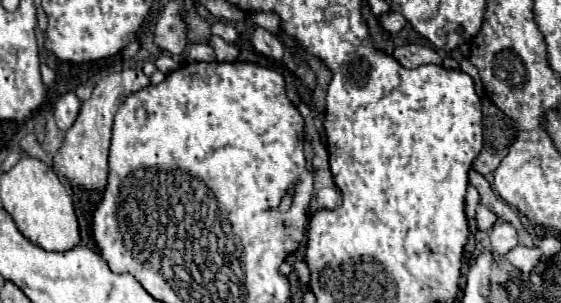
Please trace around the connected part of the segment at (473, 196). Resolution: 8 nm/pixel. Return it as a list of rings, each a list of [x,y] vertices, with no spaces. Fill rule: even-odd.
[[[467,189],[466,216],[468,216],[468,220],[470,220],[470,222],[474,222],[474,210],[476,210],[476,206],[478,206],[478,202],[480,202],[479,193],[474,189]]]

